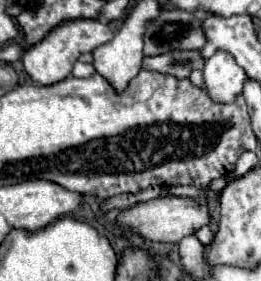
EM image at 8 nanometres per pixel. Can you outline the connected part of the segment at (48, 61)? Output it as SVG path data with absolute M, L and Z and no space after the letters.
M79 18L79 20L63 22L63 24L55 26L41 42L33 44L23 54L25 72L31 76L33 84L41 84L41 86L57 84L59 80L65 80L67 76L71 76L71 68L73 68L73 64L77 62L77 58L81 56L83 50L95 50L99 44L105 44L111 38L113 38L113 30L99 20Z

